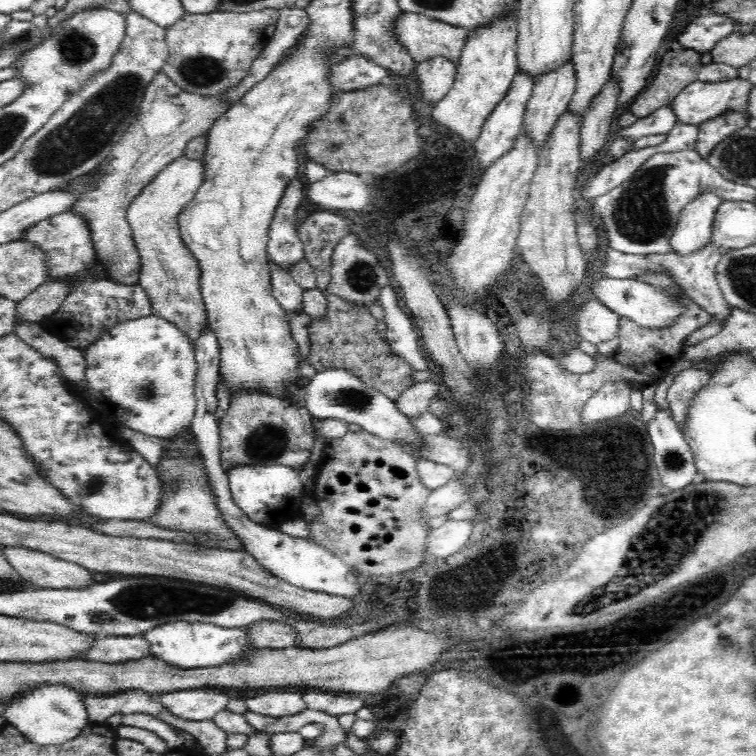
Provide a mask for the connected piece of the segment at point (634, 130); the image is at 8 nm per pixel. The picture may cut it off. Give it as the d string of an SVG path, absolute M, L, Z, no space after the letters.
M670 105L661 106L658 110L652 111L648 116L638 117L632 126L626 128L617 128L613 131L613 139L618 138L640 138L653 134L668 134L676 122L678 117L674 113L674 109Z

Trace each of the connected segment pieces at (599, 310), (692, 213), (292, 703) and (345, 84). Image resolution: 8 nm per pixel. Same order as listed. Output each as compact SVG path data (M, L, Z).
M596 298L570 313L569 321L576 325L578 335L583 340L592 344L618 340L620 327L620 315L610 310L604 303Z
M704 192L690 202L680 213L680 218L670 246L682 257L699 252L711 242L715 214L722 205L722 198L714 192Z
M266 692L244 699L248 711L274 718L292 717L307 710L303 695L294 692Z
M357 50L342 62L338 62L329 70L329 83L334 92L362 90L374 84L380 84L388 70L364 58Z

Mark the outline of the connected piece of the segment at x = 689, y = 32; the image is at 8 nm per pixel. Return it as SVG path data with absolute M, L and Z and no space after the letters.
M716 13L698 15L686 28L673 39L683 48L692 49L700 54L711 50L736 28L735 20Z

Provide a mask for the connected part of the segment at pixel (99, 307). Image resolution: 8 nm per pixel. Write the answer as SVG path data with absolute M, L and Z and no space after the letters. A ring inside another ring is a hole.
M68 211L46 218L34 224L30 230L26 230L21 240L48 252L48 279L68 280L68 282L73 280L71 284L73 287L60 308L50 315L51 321L47 325L48 330L66 345L84 351L88 346L94 345L106 330L117 326L118 322L152 315L148 295L139 284L128 286L121 282L113 282L109 278L91 276L97 257L90 227L86 219L82 219L82 215ZM62 323L70 326L68 332L62 332L60 328Z

